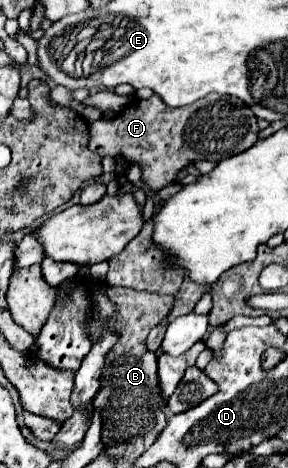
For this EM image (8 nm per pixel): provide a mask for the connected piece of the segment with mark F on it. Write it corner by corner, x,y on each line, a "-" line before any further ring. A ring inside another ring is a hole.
152,94
148,100
130,102
116,118
96,120
88,124
88,148
100,156
124,156
142,166
142,178
148,188
160,190
174,182
178,170
194,160
220,162
228,156
244,152
258,140
258,124
254,112
234,96
208,94
206,98
186,106
170,108

